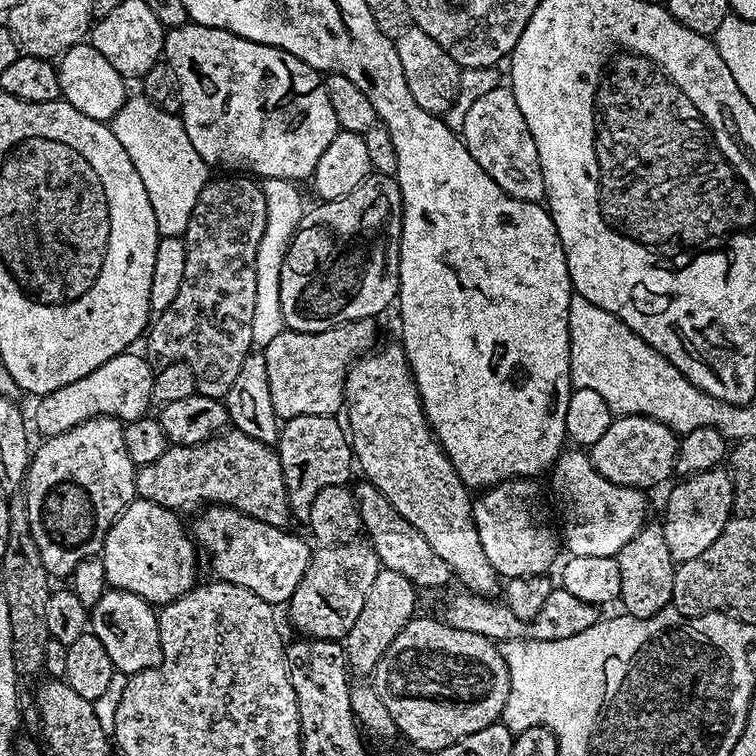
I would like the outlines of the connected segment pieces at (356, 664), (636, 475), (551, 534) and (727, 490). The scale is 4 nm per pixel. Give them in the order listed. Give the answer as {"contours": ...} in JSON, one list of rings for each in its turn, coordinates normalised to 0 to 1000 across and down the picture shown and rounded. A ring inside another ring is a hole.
{"contours":[[[[504,751],[500,765],[484,780],[484,796],[479,796],[479,807],[468,828],[455,841],[455,869],[460,872],[462,885],[476,888],[476,892],[496,890],[500,876],[511,860],[516,860],[516,849],[532,839],[536,828],[552,813],[550,787],[553,779],[542,770],[542,765],[529,759],[526,754]]],[[[815,550],[807,569],[802,569],[802,574],[796,574],[796,579],[791,579],[791,585],[782,587],[780,602],[786,622],[791,622],[791,627],[796,627],[796,632],[802,632],[817,643],[858,648],[857,646],[868,646],[872,640],[880,639],[878,642],[882,642],[890,634],[898,589],[896,573],[865,553],[858,550]]],[[[704,632],[667,635],[626,660],[624,684],[632,701],[632,713],[638,716],[638,728],[643,728],[643,738],[648,738],[648,749],[653,749],[657,763],[679,767],[692,762],[718,762],[734,743],[735,729],[742,729],[737,700],[731,689],[730,693],[725,689],[725,677],[720,673],[720,661],[714,657],[714,646],[709,639]]],[[[954,616],[906,630],[894,639],[882,647],[884,663],[878,667],[876,692],[886,738],[896,746],[906,746],[913,743],[913,738],[923,738],[923,733],[933,730],[938,722],[944,722],[955,701],[960,701],[960,690],[968,683],[971,669],[971,638],[967,623]]]]}

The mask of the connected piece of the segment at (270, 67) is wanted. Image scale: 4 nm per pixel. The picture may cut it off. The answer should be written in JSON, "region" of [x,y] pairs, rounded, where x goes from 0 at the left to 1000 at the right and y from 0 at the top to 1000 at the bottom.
{"region":[[[250,29],[221,44],[214,74],[235,106],[246,177],[251,177],[257,198],[262,198],[276,220],[328,221],[329,229],[344,235],[406,239],[431,193],[437,193],[444,176],[451,173],[425,97],[378,66],[327,53],[299,37],[274,37]]]}

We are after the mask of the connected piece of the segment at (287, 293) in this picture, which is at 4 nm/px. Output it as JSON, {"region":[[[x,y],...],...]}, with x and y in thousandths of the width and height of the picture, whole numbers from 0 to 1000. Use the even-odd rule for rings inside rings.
{"region":[[[488,230],[479,242],[463,257],[446,265],[430,265],[419,269],[419,275],[409,274],[403,279],[392,308],[386,312],[384,325],[378,331],[378,341],[373,347],[373,368],[368,373],[368,399],[373,399],[373,421],[376,431],[384,439],[425,439],[446,434],[450,429],[459,429],[462,423],[489,423],[501,419],[501,413],[508,413],[513,406],[525,401],[529,389],[529,311],[532,310],[532,257],[522,233],[504,233]]]}

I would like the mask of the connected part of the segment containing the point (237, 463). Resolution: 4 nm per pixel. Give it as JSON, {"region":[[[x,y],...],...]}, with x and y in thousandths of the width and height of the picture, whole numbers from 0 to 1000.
{"region":[[[311,569],[298,570],[257,590],[226,589],[220,601],[209,606],[209,611],[198,611],[180,620],[180,655],[187,661],[197,661],[209,669],[229,675],[259,675],[278,667],[300,667],[303,672],[312,672],[324,683],[335,683],[364,698],[381,698],[381,688],[388,687],[378,659],[378,632],[373,632],[369,597],[358,587],[349,587],[345,582],[337,582]]]}

